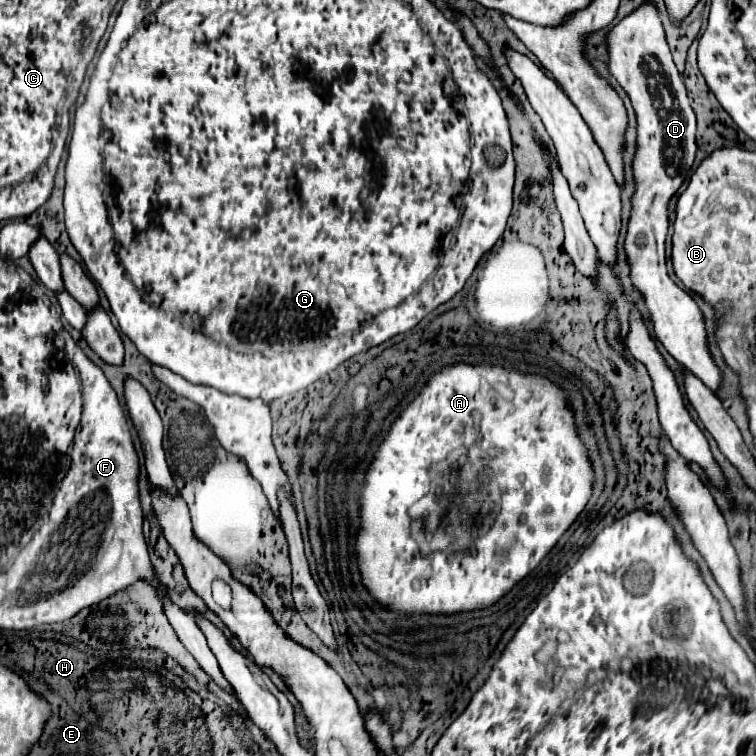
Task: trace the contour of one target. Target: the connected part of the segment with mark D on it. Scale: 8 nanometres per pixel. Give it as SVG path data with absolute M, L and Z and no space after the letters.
M646 3L638 7L632 15L622 19L608 35L608 51L610 51L610 71L618 79L618 83L628 93L632 107L638 117L638 151L634 159L634 175L636 175L636 195L632 199L632 217L628 223L628 235L626 235L626 253L630 259L630 279L634 287L644 295L646 307L650 311L652 323L654 323L654 335L658 341L666 347L666 351L682 363L692 375L696 375L706 387L710 387L714 393L722 389L722 371L714 363L710 349L708 349L708 335L704 327L704 315L690 293L680 289L666 271L666 255L664 255L664 241L668 235L668 205L670 199L676 195L676 191L682 187L686 173L690 171L694 157L696 157L696 115L690 107L684 81L672 61L664 29L658 17L658 11L654 5Z

